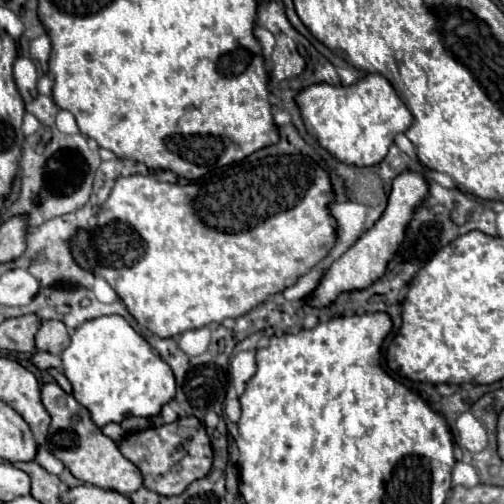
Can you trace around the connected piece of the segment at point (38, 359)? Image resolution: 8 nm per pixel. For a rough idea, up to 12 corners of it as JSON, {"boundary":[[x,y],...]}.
{"boundary":[[35,350],[29,360],[39,370],[61,368],[61,358]]}

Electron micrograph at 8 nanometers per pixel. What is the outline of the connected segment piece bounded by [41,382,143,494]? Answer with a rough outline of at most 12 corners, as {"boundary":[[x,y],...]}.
{"boundary":[[55,382],[47,448],[77,480],[131,494],[141,470]]}

